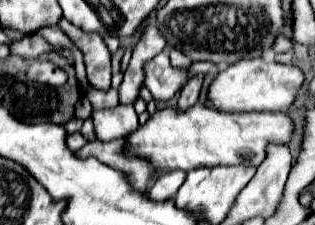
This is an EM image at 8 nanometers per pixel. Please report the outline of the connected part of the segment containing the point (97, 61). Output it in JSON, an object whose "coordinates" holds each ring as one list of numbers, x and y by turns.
{"coordinates":[[60,18,58,26,82,50,90,86,96,90,108,90,110,88,110,50,106,48,102,36,96,32,84,32,82,28,76,28,74,24,70,24,66,18]]}

